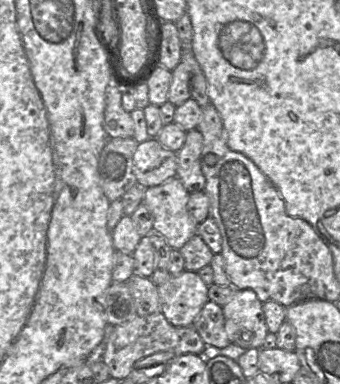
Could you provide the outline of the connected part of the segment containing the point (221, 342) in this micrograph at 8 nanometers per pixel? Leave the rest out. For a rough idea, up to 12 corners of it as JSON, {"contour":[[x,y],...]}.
{"contour":[[206,302],[192,326],[207,348],[231,344],[223,309]]}

